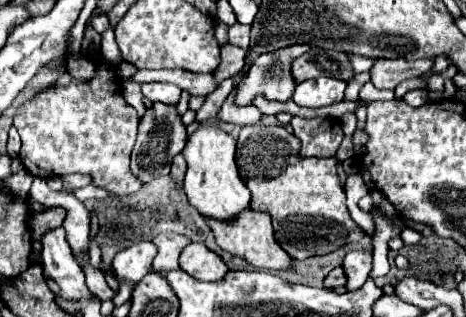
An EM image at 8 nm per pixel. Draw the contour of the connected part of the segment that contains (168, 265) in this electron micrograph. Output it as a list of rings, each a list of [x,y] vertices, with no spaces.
[[[162,232],[152,242],[158,248],[158,254],[154,258],[154,268],[156,270],[174,270],[174,268],[178,268],[178,256],[180,256],[182,248],[190,240],[186,236],[182,236],[182,234]]]

